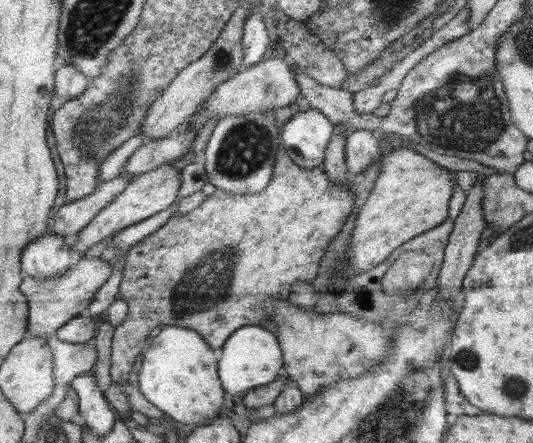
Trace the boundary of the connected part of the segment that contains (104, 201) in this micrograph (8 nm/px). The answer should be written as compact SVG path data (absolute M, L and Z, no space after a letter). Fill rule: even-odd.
M122 174L108 182L100 181L92 194L80 200L66 202L48 222L48 232L62 237L80 233L101 208L108 206L115 196L123 192L131 180L130 174Z

